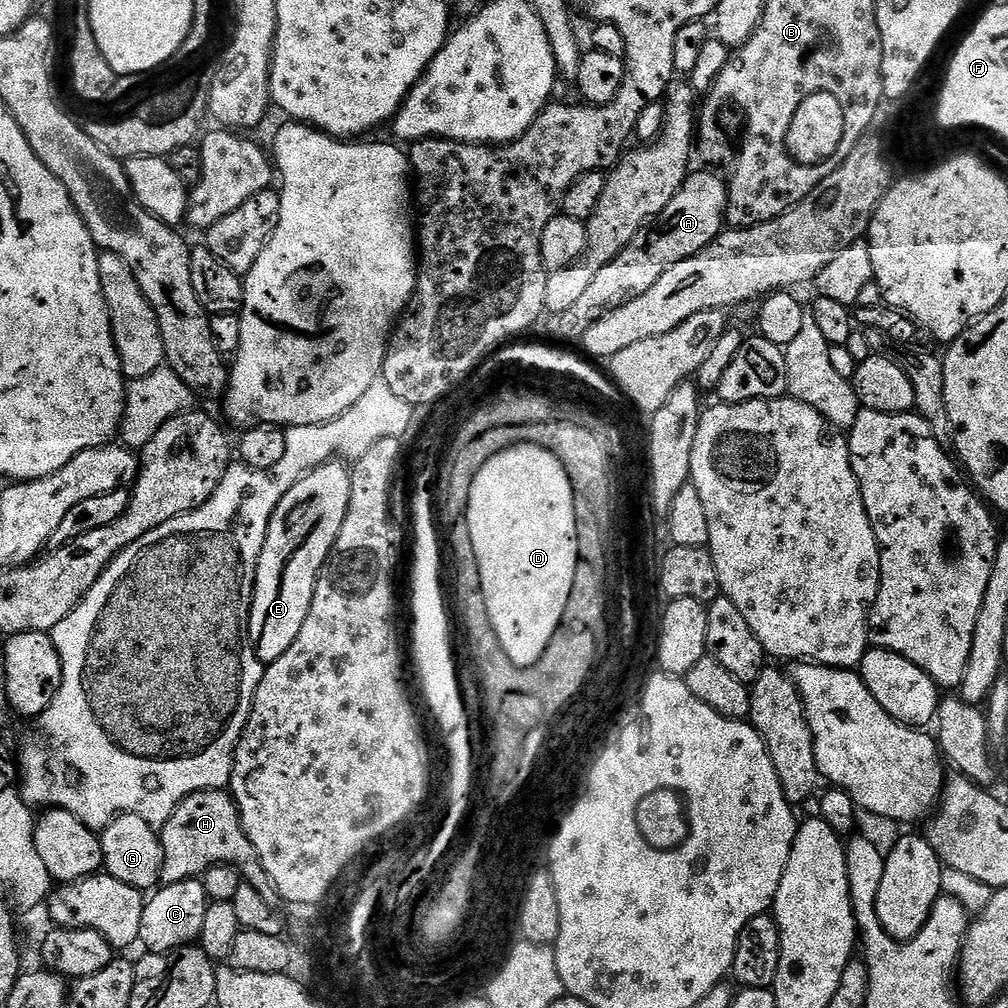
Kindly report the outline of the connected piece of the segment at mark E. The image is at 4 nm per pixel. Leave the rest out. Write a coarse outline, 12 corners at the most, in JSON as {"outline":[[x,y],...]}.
{"outline":[[349,465],[278,502],[248,634],[261,665],[294,646],[346,522]]}

